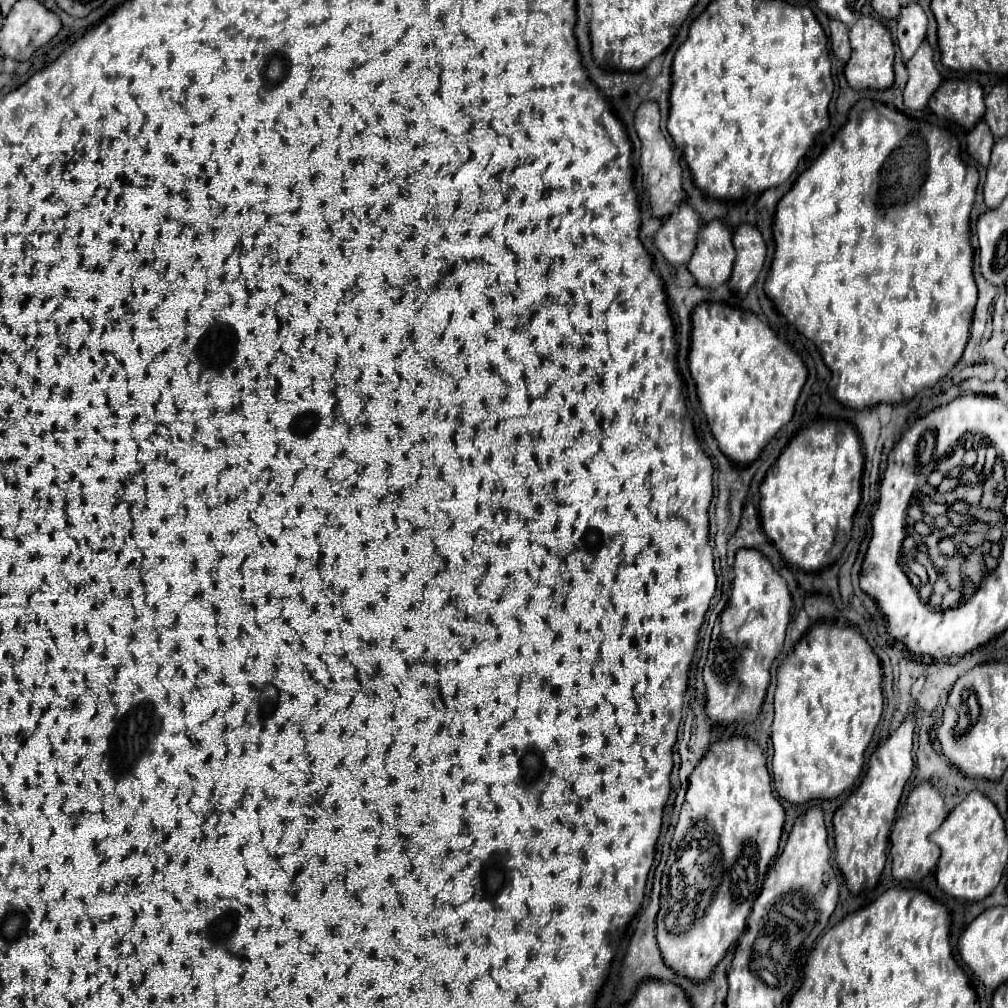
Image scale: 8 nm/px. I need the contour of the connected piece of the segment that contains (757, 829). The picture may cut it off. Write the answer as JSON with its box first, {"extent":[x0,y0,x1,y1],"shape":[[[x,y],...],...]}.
{"extent":[657,736,785,982],"shape":[[[733,736],[731,740],[719,740],[717,744],[713,744],[709,748],[709,754],[699,762],[699,768],[695,768],[695,772],[691,774],[689,780],[689,788],[687,788],[687,796],[681,808],[681,816],[679,822],[675,826],[675,834],[671,840],[671,852],[667,858],[667,866],[663,870],[663,878],[661,878],[661,910],[657,914],[657,942],[659,942],[659,950],[661,956],[665,960],[665,964],[669,968],[673,968],[677,974],[693,980],[693,982],[707,982],[715,970],[715,966],[721,962],[721,958],[727,954],[727,950],[737,944],[739,936],[745,930],[747,924],[747,916],[751,912],[751,906],[755,902],[755,898],[761,892],[765,874],[779,850],[779,840],[781,840],[781,832],[783,832],[783,820],[785,820],[785,812],[783,806],[779,804],[779,800],[773,796],[771,792],[771,778],[769,778],[769,770],[767,770],[767,760],[765,754],[761,752],[761,748],[757,744],[753,744],[747,736]]]}

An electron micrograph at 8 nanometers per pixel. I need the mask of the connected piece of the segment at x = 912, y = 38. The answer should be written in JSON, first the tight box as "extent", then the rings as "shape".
{"extent":[897,2,927,64],"shape":[[[915,2],[915,4],[911,4],[911,8],[901,10],[897,24],[899,24],[899,30],[897,30],[899,48],[903,54],[903,64],[907,64],[913,58],[913,54],[917,52],[917,48],[921,46],[921,42],[925,40],[927,16],[921,10],[921,6]]]}

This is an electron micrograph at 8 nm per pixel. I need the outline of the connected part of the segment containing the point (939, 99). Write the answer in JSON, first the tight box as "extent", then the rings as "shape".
{"extent":[929,80,983,130],"shape":[[[945,80],[935,96],[931,96],[929,108],[937,118],[955,122],[957,126],[971,130],[983,116],[983,90],[977,82],[969,80]]]}

